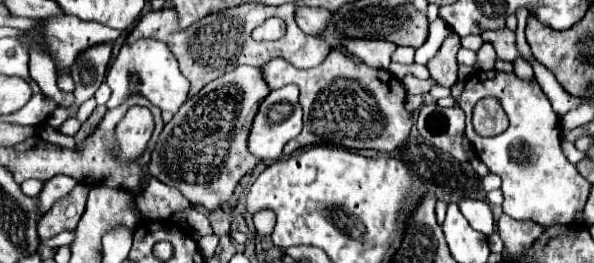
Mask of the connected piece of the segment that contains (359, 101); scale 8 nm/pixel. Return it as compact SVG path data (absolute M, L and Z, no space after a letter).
M334 48L322 64L310 70L298 70L282 58L274 58L262 66L262 78L270 90L286 84L296 84L300 88L304 130L298 138L286 144L284 154L288 156L294 150L314 144L336 144L350 150L372 148L380 152L392 152L410 134L412 116L404 108L406 90L402 82L386 70L376 70L356 62L338 48Z

